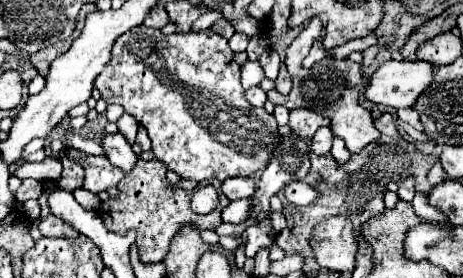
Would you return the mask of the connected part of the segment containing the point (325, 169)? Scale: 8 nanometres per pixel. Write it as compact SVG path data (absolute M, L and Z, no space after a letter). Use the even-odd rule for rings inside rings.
M383 114L381 118L375 120L375 128L381 132L381 138L373 144L369 144L365 150L357 152L351 156L351 162L339 166L331 154L327 156L315 156L311 154L311 170L309 174L315 176L313 186L319 190L319 198L309 204L309 206L295 206L291 204L281 192L279 198L283 202L283 214L287 218L287 226L295 226L295 228L305 228L307 236L311 234L313 226L321 220L327 220L331 214L343 214L349 212L349 218L353 222L353 228L359 228L361 222L365 222L365 218L369 218L369 214L379 214L383 210L383 194L387 190L387 182L391 180L401 180L409 174L415 174L415 184L417 190L427 192L431 188L431 184L427 182L427 172L431 170L433 162L437 162L439 158L435 156L427 156L423 152L419 152L411 142L405 142L401 138L401 134L395 128L393 116L391 114ZM325 198L325 200L323 200Z

